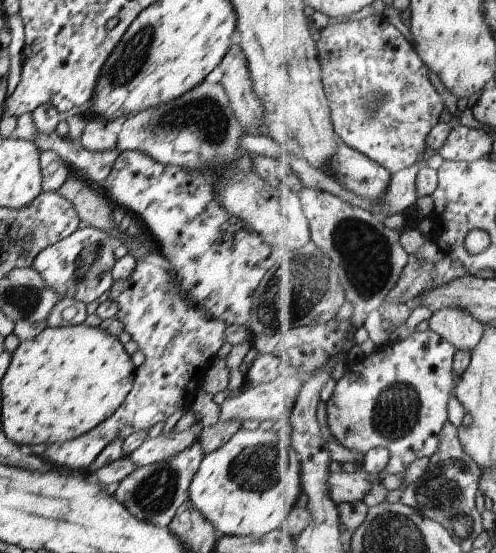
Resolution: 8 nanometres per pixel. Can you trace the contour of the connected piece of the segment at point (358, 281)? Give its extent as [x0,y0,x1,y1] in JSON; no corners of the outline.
[299,182,411,332]

